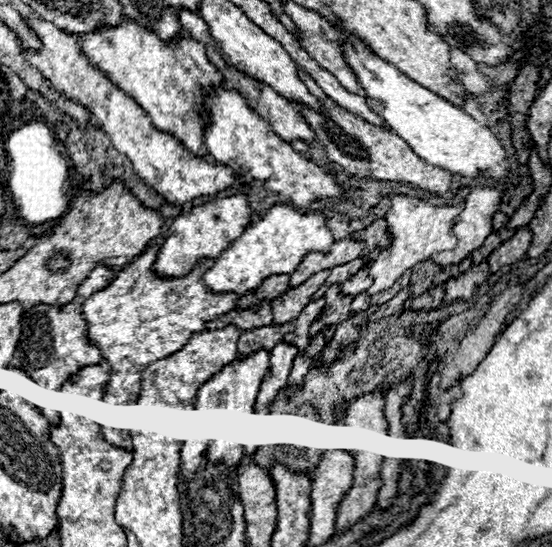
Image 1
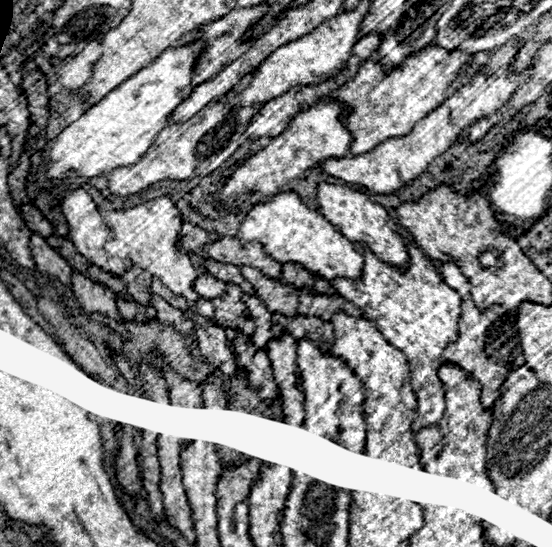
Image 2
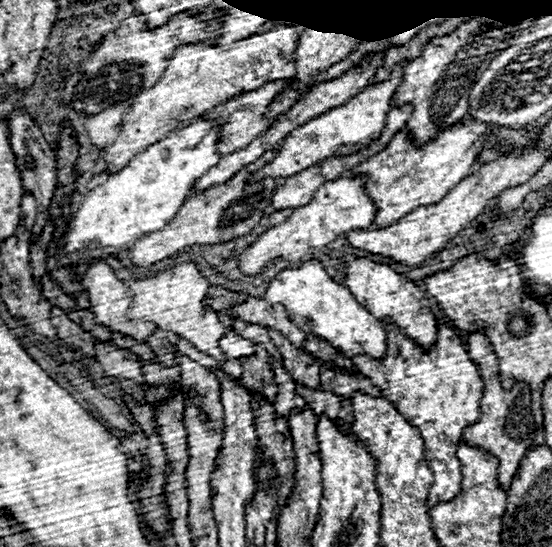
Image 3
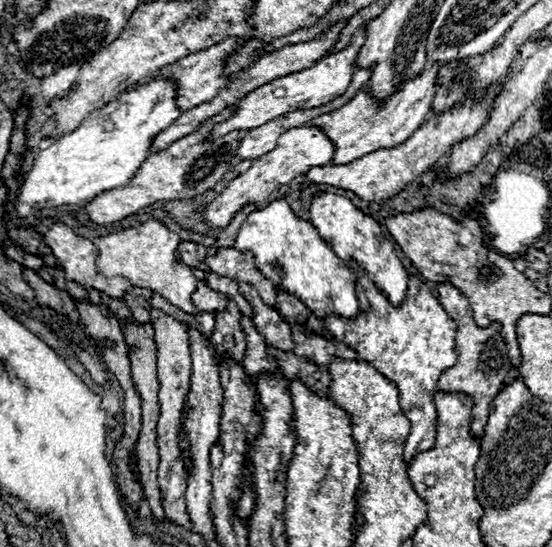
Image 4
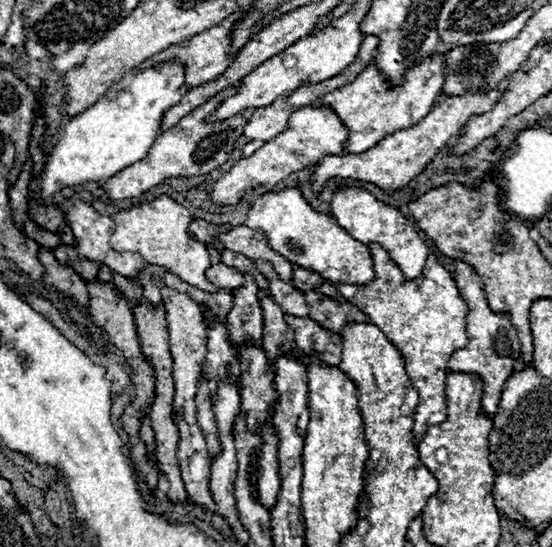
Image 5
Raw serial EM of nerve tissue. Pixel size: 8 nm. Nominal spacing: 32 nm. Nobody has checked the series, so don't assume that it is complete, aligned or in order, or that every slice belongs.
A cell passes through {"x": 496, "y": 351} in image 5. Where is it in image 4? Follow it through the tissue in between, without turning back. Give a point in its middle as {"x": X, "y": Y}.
{"x": 482, "y": 363}

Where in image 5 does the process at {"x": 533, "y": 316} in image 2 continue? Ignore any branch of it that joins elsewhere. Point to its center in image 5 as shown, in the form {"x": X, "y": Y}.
{"x": 550, "y": 318}

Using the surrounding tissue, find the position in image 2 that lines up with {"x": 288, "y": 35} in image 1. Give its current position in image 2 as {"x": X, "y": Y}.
{"x": 269, "y": 36}

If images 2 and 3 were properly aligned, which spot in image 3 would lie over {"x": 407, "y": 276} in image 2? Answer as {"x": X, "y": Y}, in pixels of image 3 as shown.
{"x": 430, "y": 349}

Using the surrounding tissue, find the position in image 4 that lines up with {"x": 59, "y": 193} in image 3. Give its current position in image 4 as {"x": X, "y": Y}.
{"x": 13, "y": 152}

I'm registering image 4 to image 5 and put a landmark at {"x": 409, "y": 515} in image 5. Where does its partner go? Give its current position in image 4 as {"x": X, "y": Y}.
{"x": 399, "y": 540}

